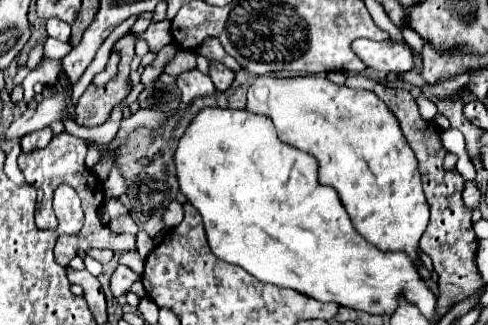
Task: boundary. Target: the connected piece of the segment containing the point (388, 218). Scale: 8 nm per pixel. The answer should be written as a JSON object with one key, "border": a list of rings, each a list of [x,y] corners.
{"border":[[[262,75],[252,81],[246,97],[246,109],[270,117],[278,131],[278,137],[284,143],[294,145],[300,151],[306,151],[318,159],[320,183],[336,189],[346,213],[350,215],[352,225],[368,243],[376,245],[380,251],[404,251],[412,259],[414,267],[420,269],[422,261],[418,257],[418,241],[426,231],[430,213],[422,191],[418,159],[414,157],[414,151],[408,147],[408,141],[400,131],[396,115],[392,115],[392,111],[378,95],[364,89],[350,89],[346,85],[338,87],[320,75],[288,79]]]}

